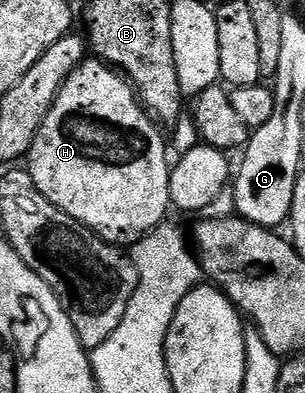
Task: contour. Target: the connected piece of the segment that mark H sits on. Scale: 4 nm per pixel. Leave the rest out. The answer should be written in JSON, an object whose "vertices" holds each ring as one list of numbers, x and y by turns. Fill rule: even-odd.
{"vertices":[[87,57,84,58,77,69,73,69,73,73,69,73,69,77,61,85,45,121,37,133,34,148,28,151,25,156,25,169,33,177,33,185,37,185,39,192,53,205,57,205,57,209,61,209,69,217,73,217,78,223,85,225,96,235,100,235,105,242,111,243,115,247,127,249,143,239,147,232,164,222,168,218,167,211,172,210,171,194,169,193,171,167,169,166,169,159,167,163,167,143,163,140,162,134,164,135,164,132,159,124,147,114,146,107,140,103,139,96,130,82,114,67,104,63,102,59]]}

